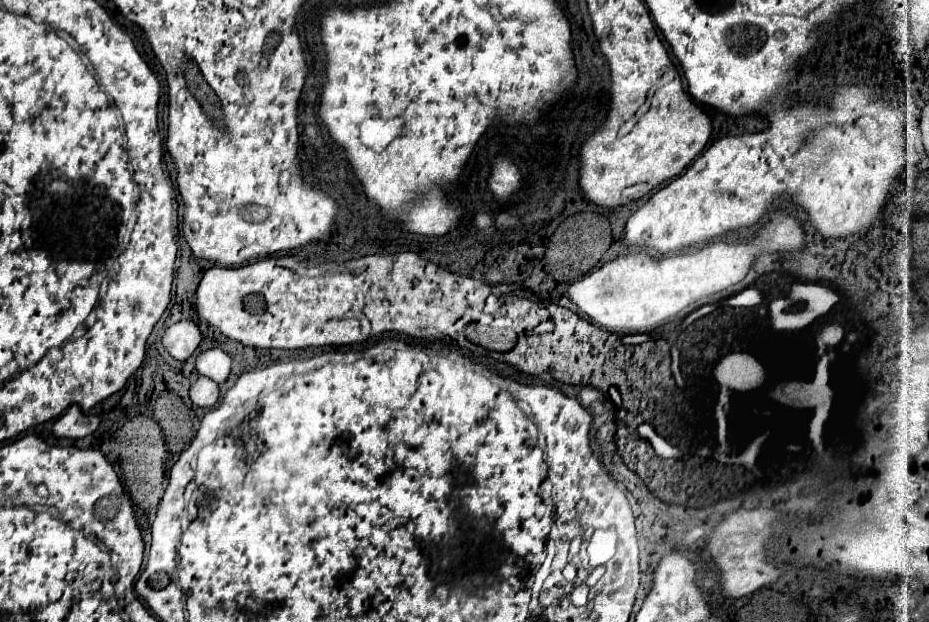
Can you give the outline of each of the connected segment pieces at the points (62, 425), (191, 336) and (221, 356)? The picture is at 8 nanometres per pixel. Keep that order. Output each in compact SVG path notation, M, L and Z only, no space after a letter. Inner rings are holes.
M72 405L68 413L64 413L56 423L52 425L54 437L68 437L68 439L80 439L96 431L100 419L96 415L86 415L80 411L78 405Z
M180 321L172 327L168 327L162 337L166 351L178 361L186 361L188 357L192 357L194 351L198 349L200 341L202 341L200 331L192 321Z
M220 349L204 351L196 359L198 373L212 379L212 381L216 381L216 383L224 383L230 377L230 365L232 365L230 355L226 355Z

